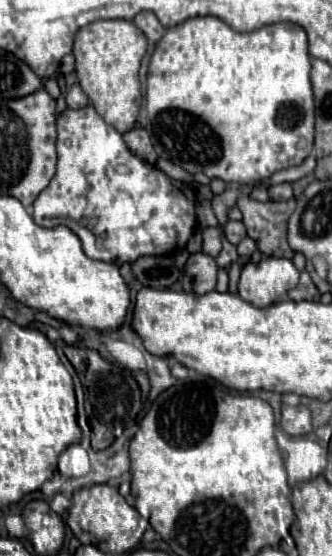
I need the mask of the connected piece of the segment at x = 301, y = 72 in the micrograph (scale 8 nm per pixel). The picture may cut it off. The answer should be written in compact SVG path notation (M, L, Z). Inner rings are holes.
M193 17L187 19L163 35L163 39L157 43L157 49L149 63L149 75L147 75L147 93L145 93L145 117L141 119L143 129L149 133L153 147L159 157L169 159L171 163L187 169L189 173L203 173L209 179L219 177L227 183L235 181L241 185L251 185L255 181L269 179L275 171L287 169L291 165L301 165L305 157L313 151L313 137L315 137L315 101L313 101L313 89L311 89L311 61L309 61L309 47L307 47L307 33L303 27L295 23L273 23L267 27L261 27L251 33L237 33L233 31L225 21L219 17Z

